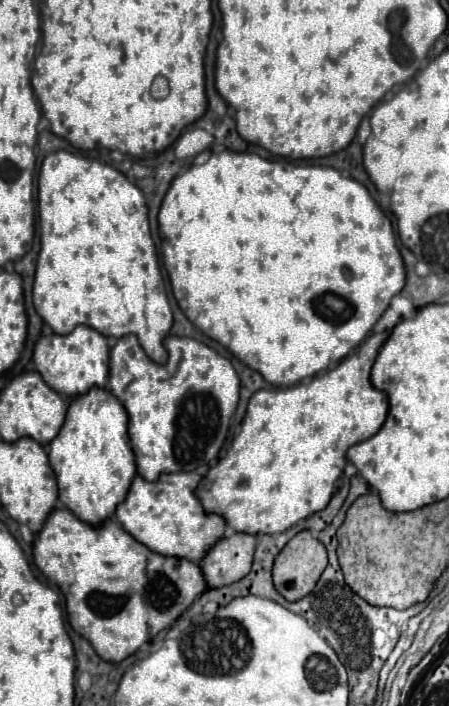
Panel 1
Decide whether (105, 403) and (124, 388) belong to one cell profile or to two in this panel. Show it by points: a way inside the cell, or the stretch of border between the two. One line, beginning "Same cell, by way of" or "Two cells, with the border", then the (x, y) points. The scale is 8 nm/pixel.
Two cells, with the border (107, 388), (127, 410), (128, 435), (132, 451), (135, 453), (138, 475)

